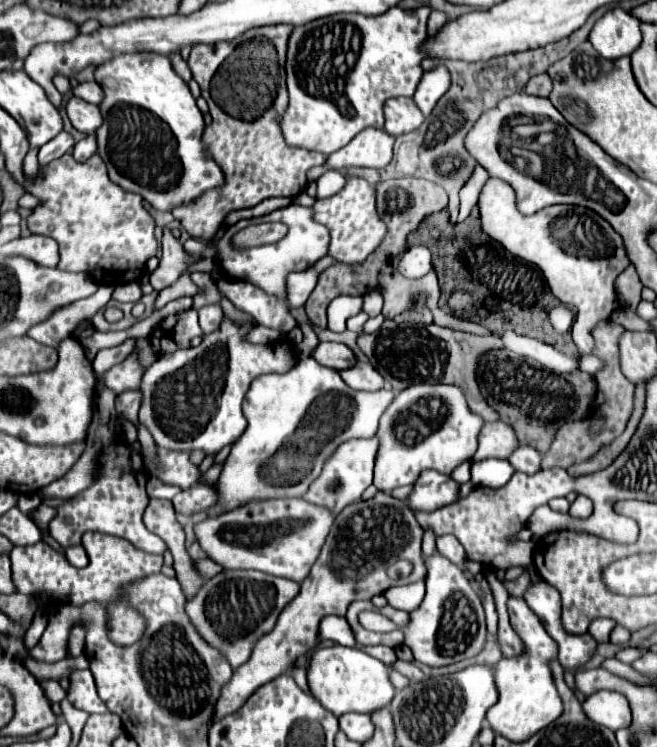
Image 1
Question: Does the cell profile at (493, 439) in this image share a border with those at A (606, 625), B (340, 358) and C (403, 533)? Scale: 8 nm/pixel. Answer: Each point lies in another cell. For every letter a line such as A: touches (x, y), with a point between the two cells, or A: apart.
A: apart
B: apart
C: apart

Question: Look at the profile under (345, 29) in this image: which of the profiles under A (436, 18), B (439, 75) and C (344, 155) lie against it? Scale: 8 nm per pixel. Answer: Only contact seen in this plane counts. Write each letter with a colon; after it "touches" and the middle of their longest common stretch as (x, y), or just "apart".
A: touches (427, 21)
B: touches (417, 84)
C: touches (353, 137)

